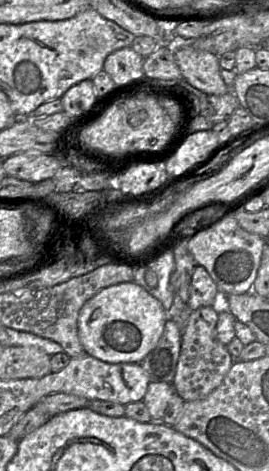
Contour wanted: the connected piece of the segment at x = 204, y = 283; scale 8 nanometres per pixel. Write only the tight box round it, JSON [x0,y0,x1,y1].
[189,265,228,313]

